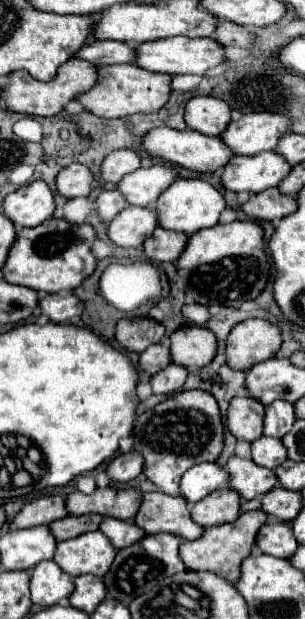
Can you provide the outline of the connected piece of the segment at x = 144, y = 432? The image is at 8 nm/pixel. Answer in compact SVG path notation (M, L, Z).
M180 391L154 409L144 411L132 429L134 451L144 457L144 475L162 493L180 495L178 483L186 469L216 461L224 445L224 427L216 399L206 391Z

